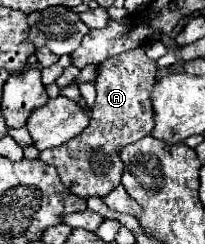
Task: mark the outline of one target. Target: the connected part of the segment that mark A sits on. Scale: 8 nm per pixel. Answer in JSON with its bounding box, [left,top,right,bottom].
[40,45,156,197]

